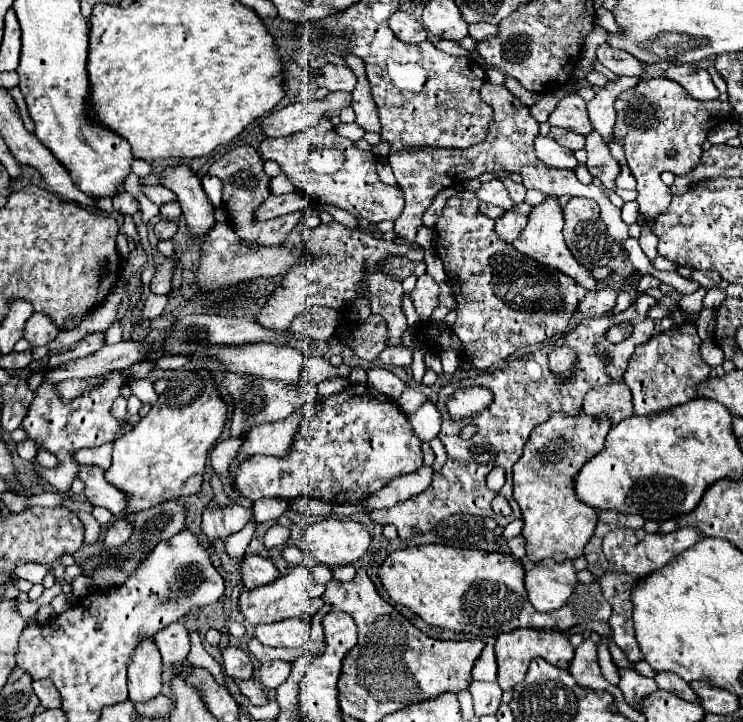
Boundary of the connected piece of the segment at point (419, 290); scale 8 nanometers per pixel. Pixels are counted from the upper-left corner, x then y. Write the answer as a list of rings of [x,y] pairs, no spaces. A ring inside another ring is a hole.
[[[428,274],[420,276],[418,282],[416,282],[416,288],[414,288],[412,292],[408,292],[408,298],[412,300],[412,304],[414,304],[420,320],[424,320],[424,322],[430,320],[432,312],[434,312],[436,306],[440,304],[438,294],[440,294],[440,286],[438,286],[438,284],[434,282],[434,278],[428,276]]]

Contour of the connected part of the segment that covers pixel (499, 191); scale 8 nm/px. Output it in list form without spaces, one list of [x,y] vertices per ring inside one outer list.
[[[494,178],[490,182],[484,182],[476,190],[476,196],[478,196],[478,200],[482,200],[486,204],[494,204],[494,206],[500,206],[504,210],[510,210],[514,206],[514,202],[508,196],[508,190],[504,188],[502,180],[498,180],[498,178]]]

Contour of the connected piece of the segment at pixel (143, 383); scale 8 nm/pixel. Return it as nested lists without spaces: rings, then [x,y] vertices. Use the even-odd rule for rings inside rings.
[[[148,378],[134,380],[134,382],[130,384],[130,388],[132,388],[132,394],[138,396],[142,402],[150,402],[150,404],[154,404],[154,402],[158,400],[158,394],[154,392],[154,386],[152,386],[152,382],[150,382]]]

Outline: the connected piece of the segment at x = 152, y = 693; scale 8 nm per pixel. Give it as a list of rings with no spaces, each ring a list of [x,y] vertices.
[[[154,640],[138,644],[128,664],[128,694],[134,704],[156,698],[162,688],[162,660]]]

